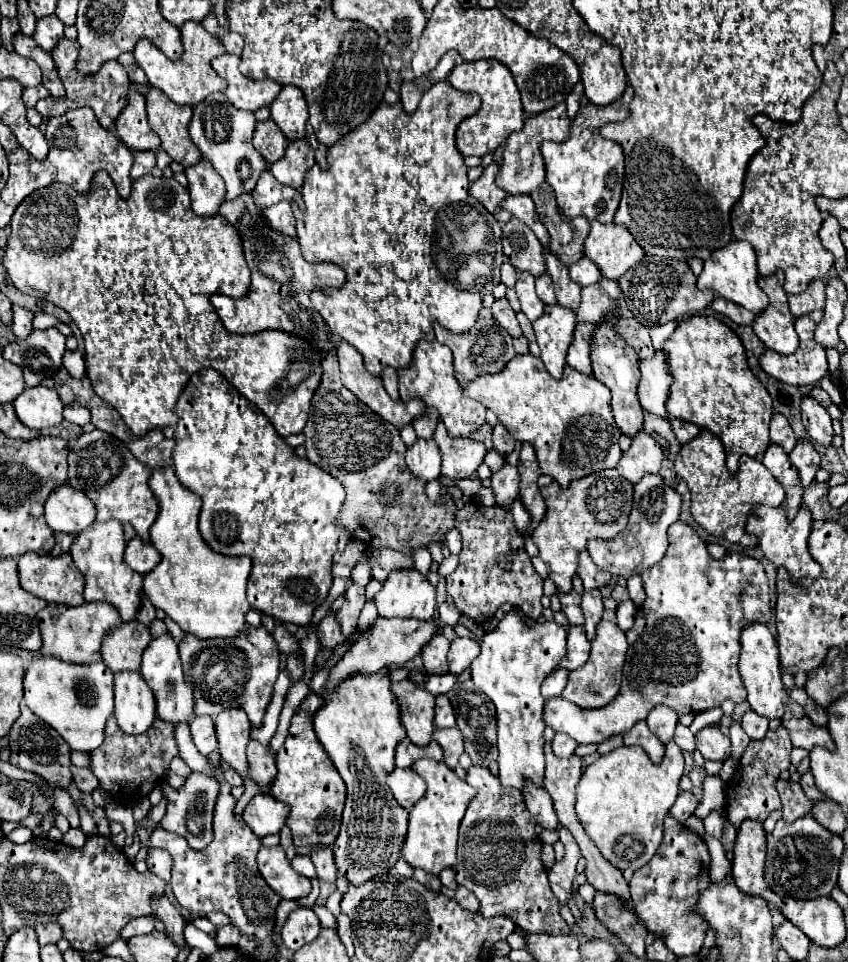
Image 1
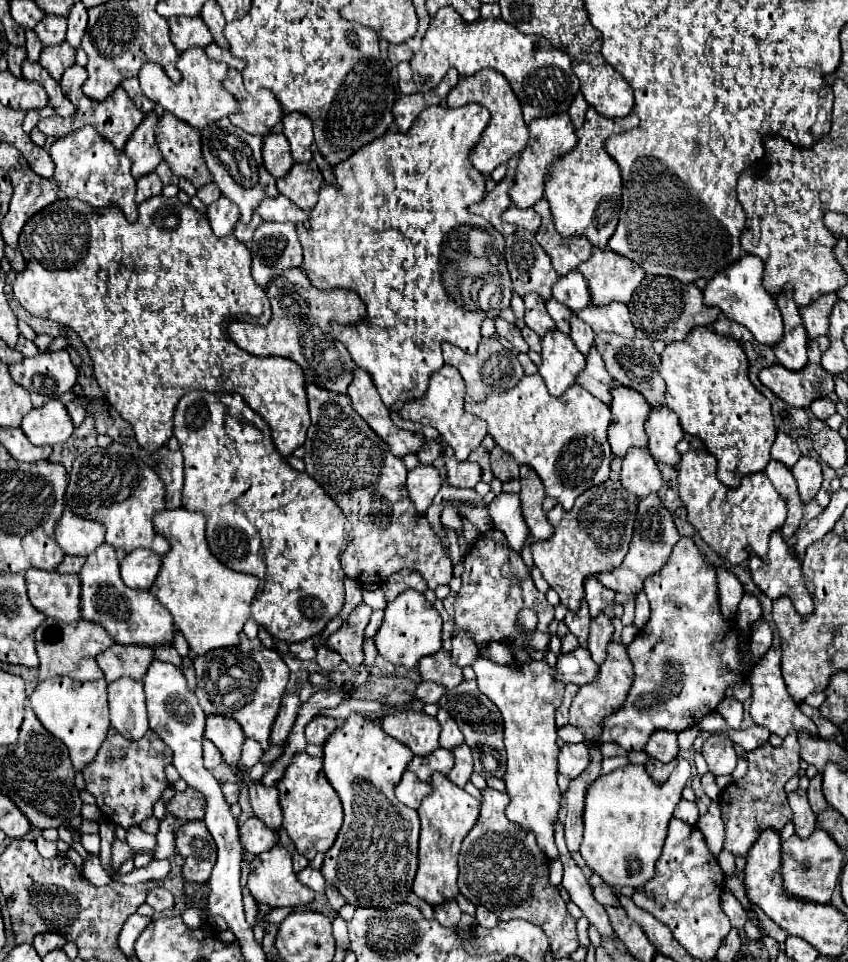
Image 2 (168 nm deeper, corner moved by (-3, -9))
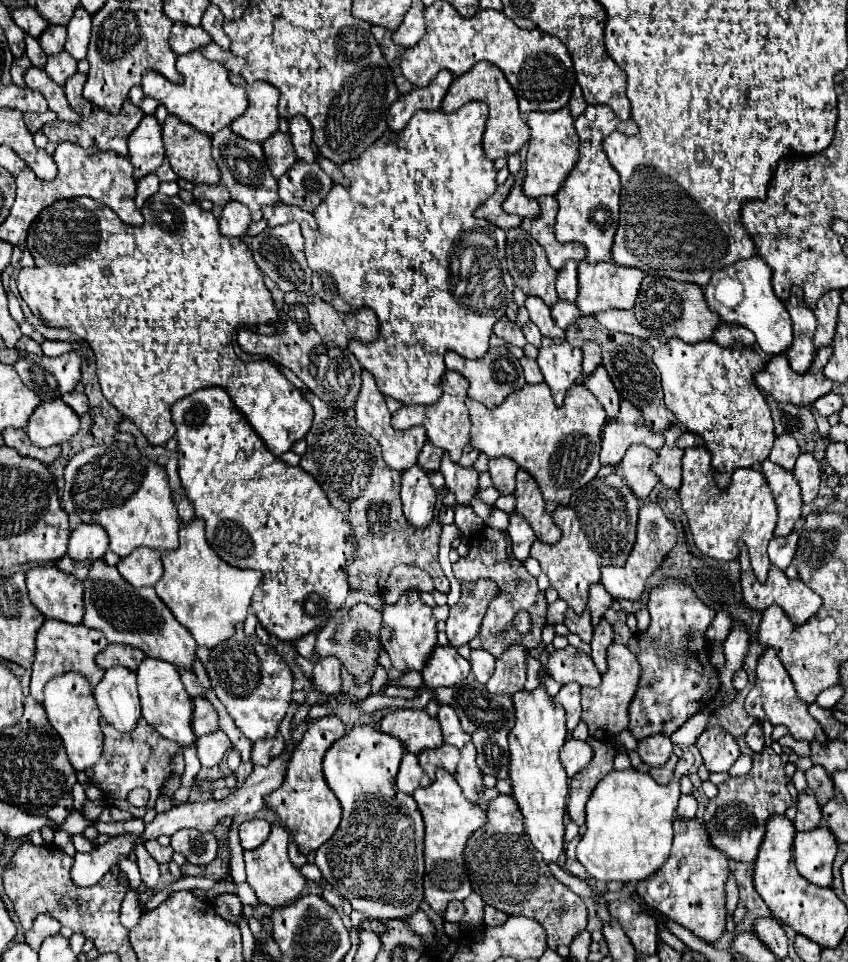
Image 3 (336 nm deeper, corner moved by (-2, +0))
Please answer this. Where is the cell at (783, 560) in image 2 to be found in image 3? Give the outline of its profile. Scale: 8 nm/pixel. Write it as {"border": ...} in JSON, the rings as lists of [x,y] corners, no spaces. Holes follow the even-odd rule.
{"border":[[[740,556],[740,564],[742,564],[742,592],[744,592],[744,600],[750,608],[754,610],[766,610],[772,604],[778,604],[784,608],[784,612],[790,616],[790,620],[794,624],[804,624],[810,616],[814,616],[822,604],[822,598],[818,598],[818,594],[814,594],[814,590],[810,590],[804,582],[800,580],[790,580],[780,568],[772,566],[768,572],[768,578],[764,582],[760,582],[756,578],[756,574],[752,572],[750,560],[744,560],[744,556]]]}

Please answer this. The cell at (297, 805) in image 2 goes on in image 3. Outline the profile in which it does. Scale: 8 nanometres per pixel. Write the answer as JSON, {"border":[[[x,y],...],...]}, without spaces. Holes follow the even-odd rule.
{"border":[[[338,716],[310,720],[300,744],[292,754],[282,786],[266,796],[266,804],[280,816],[280,822],[288,828],[302,854],[318,850],[326,840],[332,838],[332,834],[340,824],[340,816],[342,816],[340,802],[324,780],[322,758],[330,748],[330,744],[340,736],[344,736],[344,732],[346,732],[344,724]]]}

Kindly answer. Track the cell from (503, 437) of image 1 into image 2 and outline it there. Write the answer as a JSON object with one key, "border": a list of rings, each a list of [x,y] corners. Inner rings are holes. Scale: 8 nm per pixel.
{"border":[[[495,447],[491,451],[491,471],[499,481],[509,481],[509,479],[519,479],[519,465],[511,455]]]}

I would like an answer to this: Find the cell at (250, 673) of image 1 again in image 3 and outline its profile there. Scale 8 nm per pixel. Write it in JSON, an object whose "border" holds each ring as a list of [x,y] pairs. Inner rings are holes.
{"border":[[[238,626],[232,638],[210,650],[206,670],[214,694],[246,738],[256,742],[276,734],[280,720],[288,710],[292,694],[292,670],[270,646],[262,644],[256,634],[246,636],[242,626]]]}

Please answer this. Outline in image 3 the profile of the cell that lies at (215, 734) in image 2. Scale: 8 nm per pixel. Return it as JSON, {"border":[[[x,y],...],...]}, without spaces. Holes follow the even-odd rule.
{"border":[[[194,698],[194,734],[204,736],[210,732],[218,732],[220,716],[214,706],[204,698]]]}

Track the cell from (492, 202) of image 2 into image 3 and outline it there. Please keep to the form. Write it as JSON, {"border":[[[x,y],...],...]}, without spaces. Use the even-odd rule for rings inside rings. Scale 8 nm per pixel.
{"border":[[[510,174],[508,180],[506,180],[502,186],[498,186],[496,192],[494,192],[484,204],[480,204],[480,206],[474,210],[474,216],[476,216],[476,218],[486,218],[488,222],[500,226],[502,230],[510,230],[510,228],[520,226],[520,220],[522,220],[520,216],[506,214],[506,212],[502,210],[502,202],[504,202],[506,196],[510,194],[514,182],[516,182],[516,176]]]}

